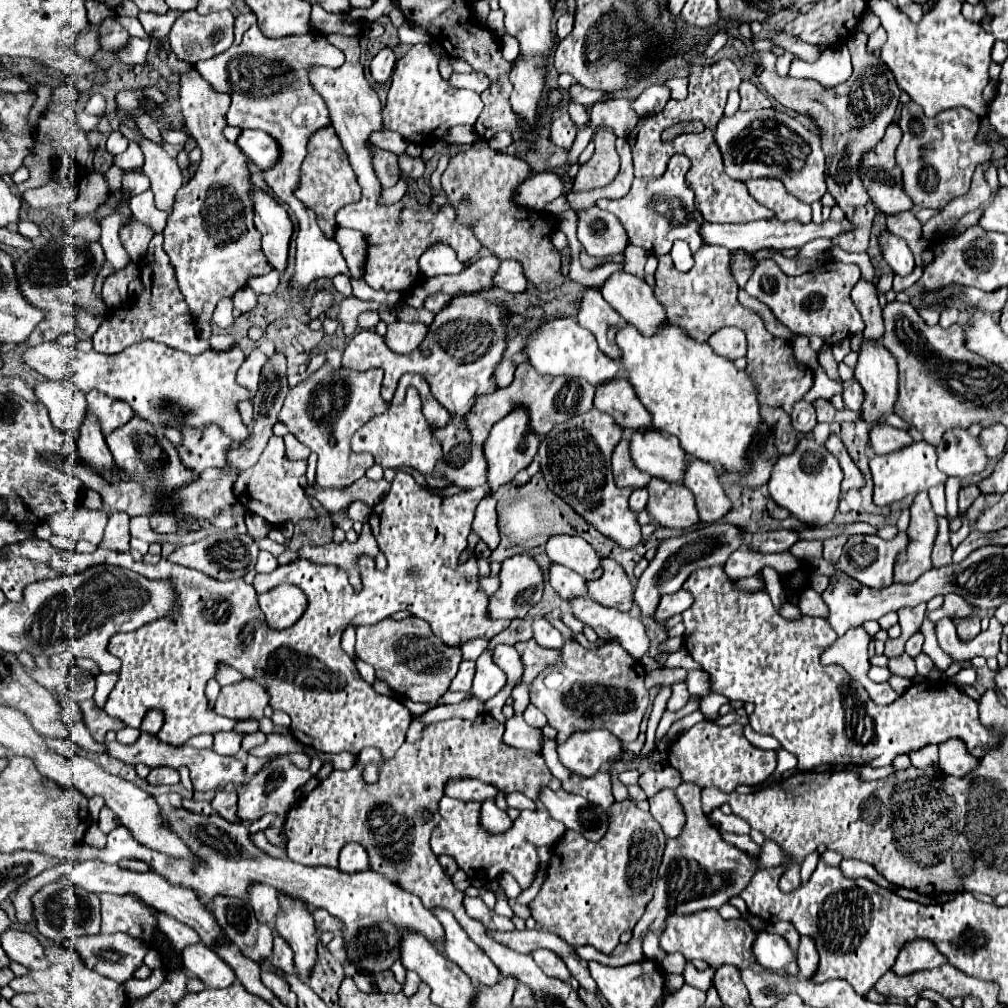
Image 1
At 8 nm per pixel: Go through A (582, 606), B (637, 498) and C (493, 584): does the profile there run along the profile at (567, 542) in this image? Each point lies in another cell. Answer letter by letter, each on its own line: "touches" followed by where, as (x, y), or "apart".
A: apart
B: apart
C: apart

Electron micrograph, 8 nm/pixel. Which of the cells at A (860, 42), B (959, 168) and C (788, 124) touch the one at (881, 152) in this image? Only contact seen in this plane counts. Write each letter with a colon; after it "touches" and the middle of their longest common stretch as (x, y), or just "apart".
A: touches (861, 165)
B: touches (900, 166)
C: apart

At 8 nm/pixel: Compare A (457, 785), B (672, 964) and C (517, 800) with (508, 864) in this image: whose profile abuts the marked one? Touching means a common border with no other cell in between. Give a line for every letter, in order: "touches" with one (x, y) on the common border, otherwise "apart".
A: touches (462, 800)
B: apart
C: touches (529, 809)

